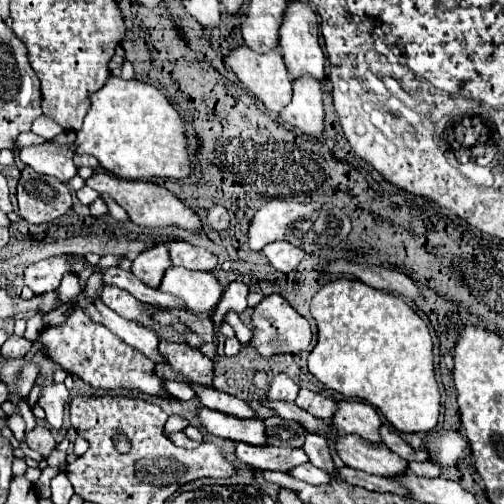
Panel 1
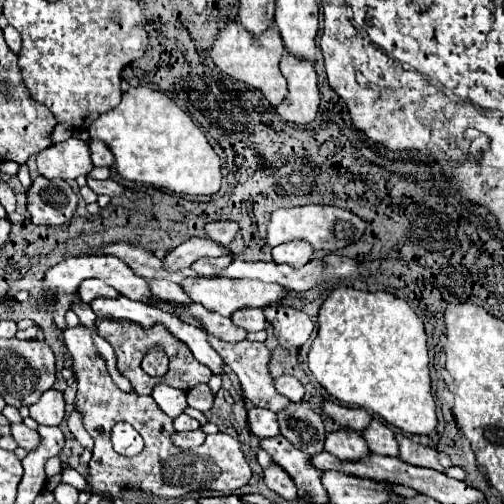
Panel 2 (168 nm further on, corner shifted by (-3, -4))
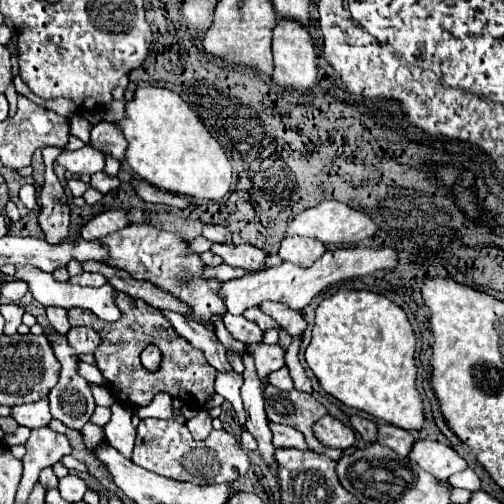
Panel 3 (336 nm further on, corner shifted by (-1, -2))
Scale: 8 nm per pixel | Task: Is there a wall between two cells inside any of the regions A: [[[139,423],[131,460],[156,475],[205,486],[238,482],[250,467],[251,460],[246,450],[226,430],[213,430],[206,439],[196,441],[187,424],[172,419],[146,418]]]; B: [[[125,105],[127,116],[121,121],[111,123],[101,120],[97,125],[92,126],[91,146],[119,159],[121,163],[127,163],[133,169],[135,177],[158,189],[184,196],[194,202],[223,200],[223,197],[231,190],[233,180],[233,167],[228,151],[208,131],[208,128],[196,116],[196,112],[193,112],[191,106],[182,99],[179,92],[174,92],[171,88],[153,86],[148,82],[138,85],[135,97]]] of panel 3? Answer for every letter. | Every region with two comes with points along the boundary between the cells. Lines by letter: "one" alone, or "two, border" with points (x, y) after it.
A: one
B: two, border (119, 122), (121, 133), (126, 141), (125, 162)

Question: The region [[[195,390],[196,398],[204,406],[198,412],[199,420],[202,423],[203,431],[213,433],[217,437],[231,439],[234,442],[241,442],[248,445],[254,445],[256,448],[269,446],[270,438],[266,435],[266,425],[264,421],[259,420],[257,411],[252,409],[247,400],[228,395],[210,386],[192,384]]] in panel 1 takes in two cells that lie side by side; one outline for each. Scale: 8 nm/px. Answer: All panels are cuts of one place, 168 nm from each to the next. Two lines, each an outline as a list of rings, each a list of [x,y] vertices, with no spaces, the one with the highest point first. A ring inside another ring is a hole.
[[[192,384],[195,390],[196,398],[206,409],[211,409],[224,416],[232,416],[240,420],[259,420],[257,411],[252,409],[247,400],[228,395],[210,386]]]
[[[205,406],[198,412],[198,416],[203,431],[213,433],[217,437],[254,445],[256,448],[264,448],[270,444],[263,420],[240,420],[206,409]]]

